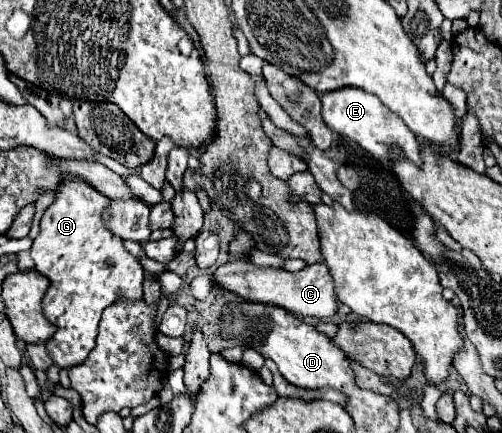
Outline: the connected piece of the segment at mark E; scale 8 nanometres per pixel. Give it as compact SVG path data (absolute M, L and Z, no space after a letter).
M343 87L339 91L327 91L321 95L321 103L323 103L323 121L327 123L329 129L333 129L335 133L339 133L345 139L355 141L357 145L361 145L367 153L371 153L375 159L393 159L387 151L391 145L397 145L403 155L407 155L407 159L411 159L413 163L421 163L419 159L419 143L413 135L413 131L395 115L391 113L375 95L357 89L357 87Z

